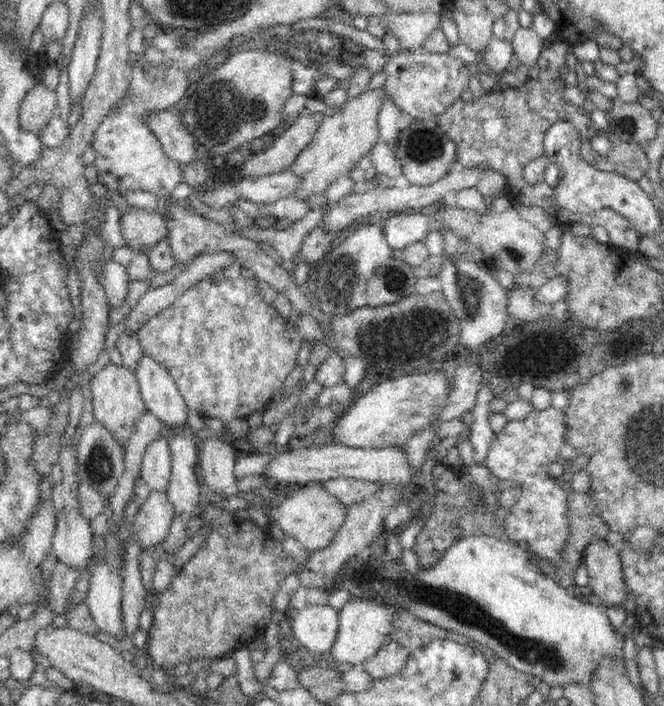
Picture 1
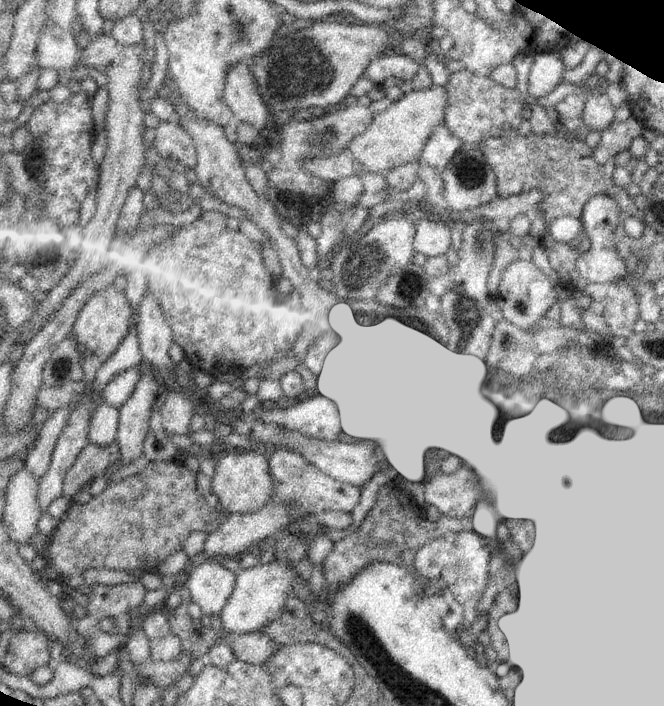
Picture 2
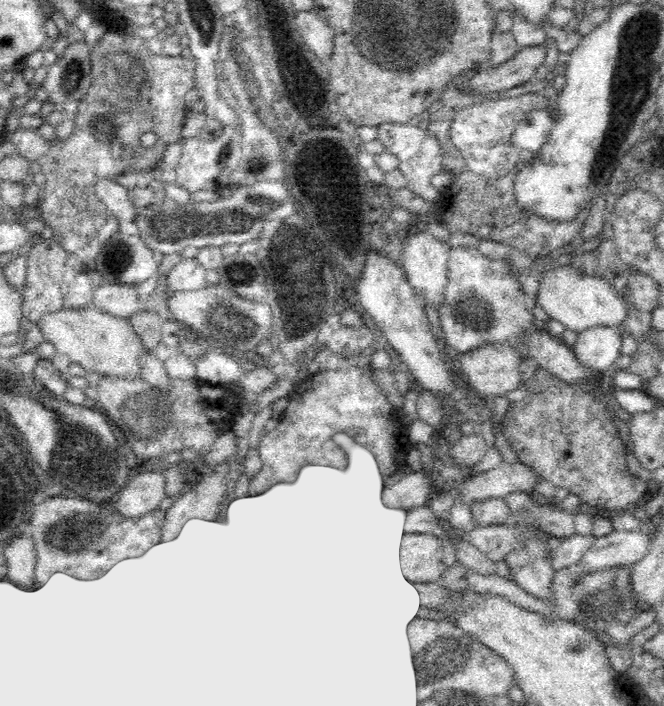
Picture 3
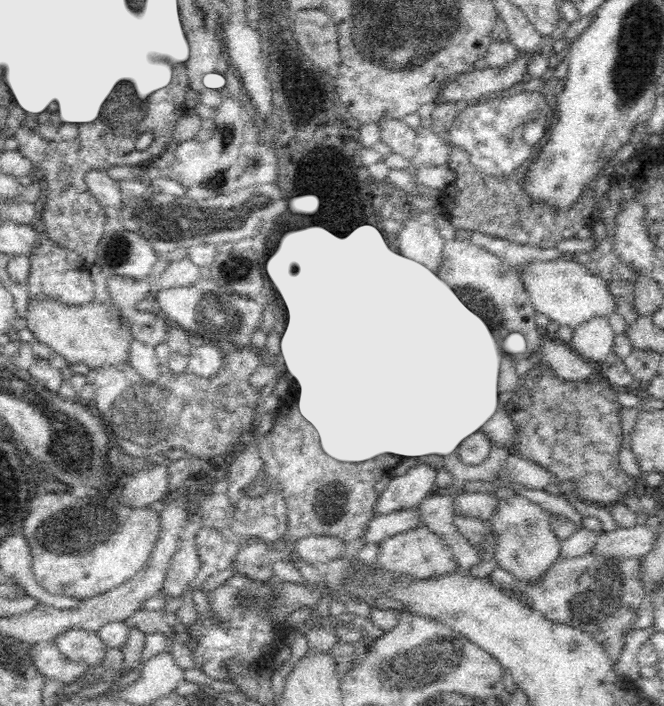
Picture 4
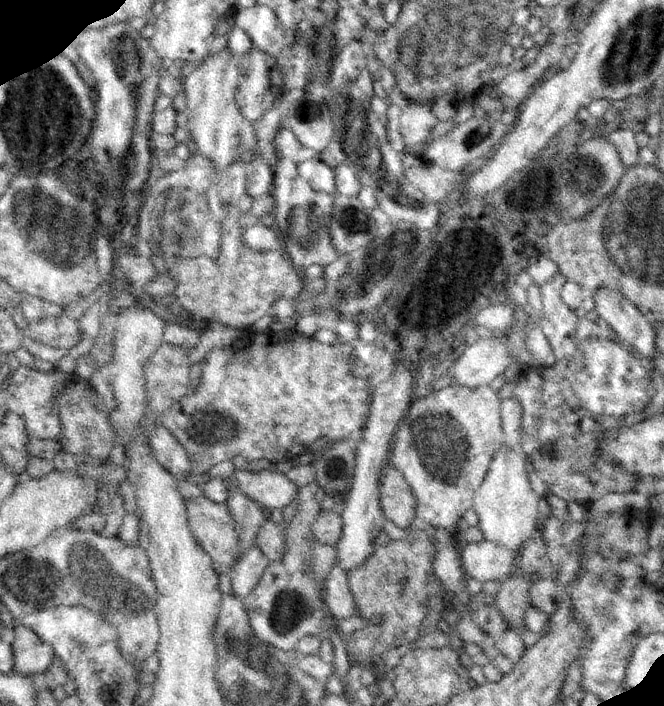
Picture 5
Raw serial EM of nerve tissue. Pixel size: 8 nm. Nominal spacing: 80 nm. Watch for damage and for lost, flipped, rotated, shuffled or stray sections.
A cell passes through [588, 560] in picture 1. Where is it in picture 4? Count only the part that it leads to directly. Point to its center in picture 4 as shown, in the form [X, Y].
[467, 88]

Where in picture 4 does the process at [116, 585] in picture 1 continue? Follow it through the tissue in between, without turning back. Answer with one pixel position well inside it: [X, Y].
[638, 542]

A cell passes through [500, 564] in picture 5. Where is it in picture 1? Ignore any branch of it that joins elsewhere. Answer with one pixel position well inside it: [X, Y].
[316, 626]

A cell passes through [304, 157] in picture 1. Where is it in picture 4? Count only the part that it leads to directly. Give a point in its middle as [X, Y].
[97, 334]

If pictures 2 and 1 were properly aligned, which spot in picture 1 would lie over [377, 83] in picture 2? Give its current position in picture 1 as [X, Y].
[314, 89]

